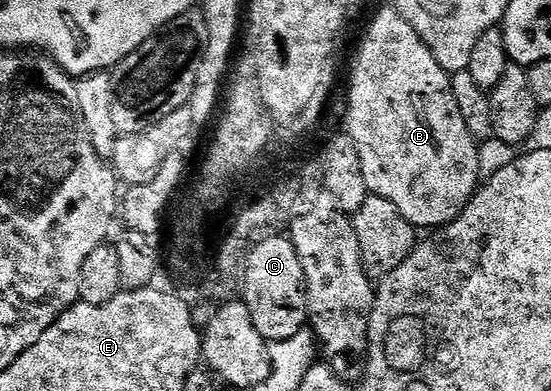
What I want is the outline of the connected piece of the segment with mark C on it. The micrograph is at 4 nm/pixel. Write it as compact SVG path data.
M279 235L258 242L243 262L242 300L250 311L250 319L265 342L294 339L308 325L308 288L291 240Z

